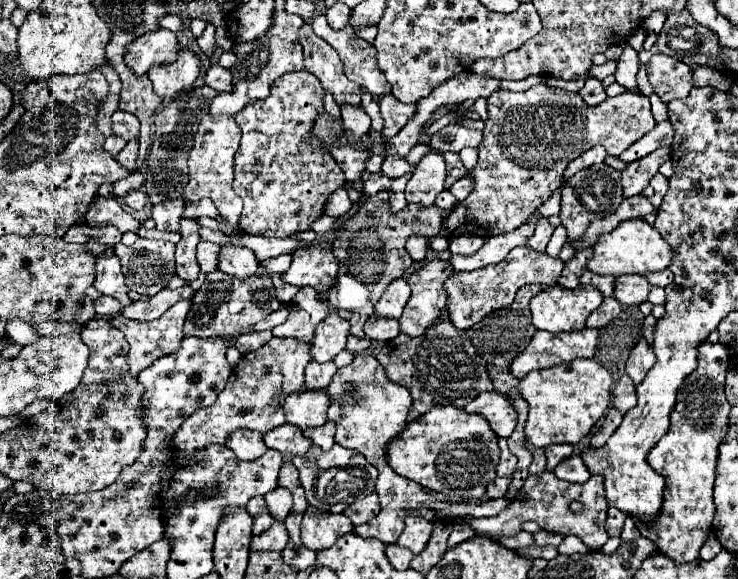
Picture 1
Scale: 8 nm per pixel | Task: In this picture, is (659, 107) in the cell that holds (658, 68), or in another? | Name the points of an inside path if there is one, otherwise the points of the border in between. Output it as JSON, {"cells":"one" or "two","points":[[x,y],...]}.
{"cells":"two","points":[[654,93],[657,94],[657,96],[659,96],[659,98],[661,98],[663,102],[668,103]]}

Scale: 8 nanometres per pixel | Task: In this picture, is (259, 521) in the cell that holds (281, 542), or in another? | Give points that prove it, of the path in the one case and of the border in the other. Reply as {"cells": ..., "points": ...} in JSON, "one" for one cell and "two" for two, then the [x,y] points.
{"cells":"two","points":[[253,536],[262,534],[263,532],[265,532],[266,529],[272,527],[273,522],[276,521]]}

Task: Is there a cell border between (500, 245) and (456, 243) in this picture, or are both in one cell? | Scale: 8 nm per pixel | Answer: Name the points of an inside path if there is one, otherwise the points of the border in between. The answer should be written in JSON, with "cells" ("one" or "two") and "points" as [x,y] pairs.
{"cells":"two","points":[[452,255],[468,256],[471,254],[475,254],[475,252],[478,252],[483,247],[485,239]]}

